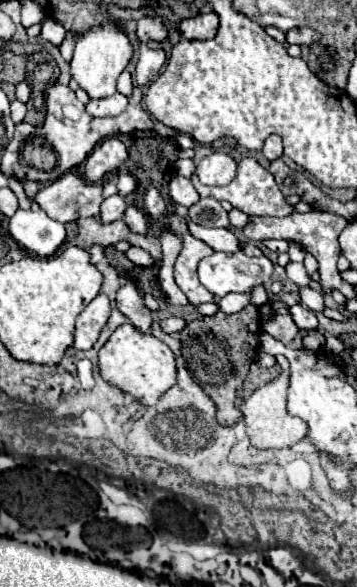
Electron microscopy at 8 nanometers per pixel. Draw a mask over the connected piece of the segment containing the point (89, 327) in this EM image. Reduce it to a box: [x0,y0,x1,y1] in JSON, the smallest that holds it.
[73,293,111,351]

